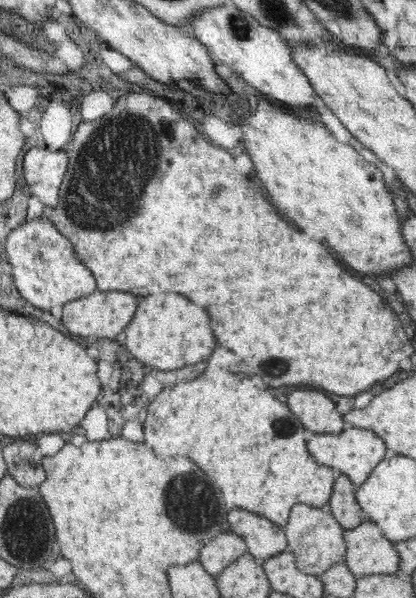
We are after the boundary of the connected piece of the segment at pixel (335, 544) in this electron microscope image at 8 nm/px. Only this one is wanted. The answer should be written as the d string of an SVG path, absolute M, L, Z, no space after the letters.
M296 504L289 512L289 519L283 528L288 541L287 550L295 556L299 571L318 576L325 573L331 565L345 562L347 544L343 538L345 530L329 511L329 507L315 508L306 504Z

